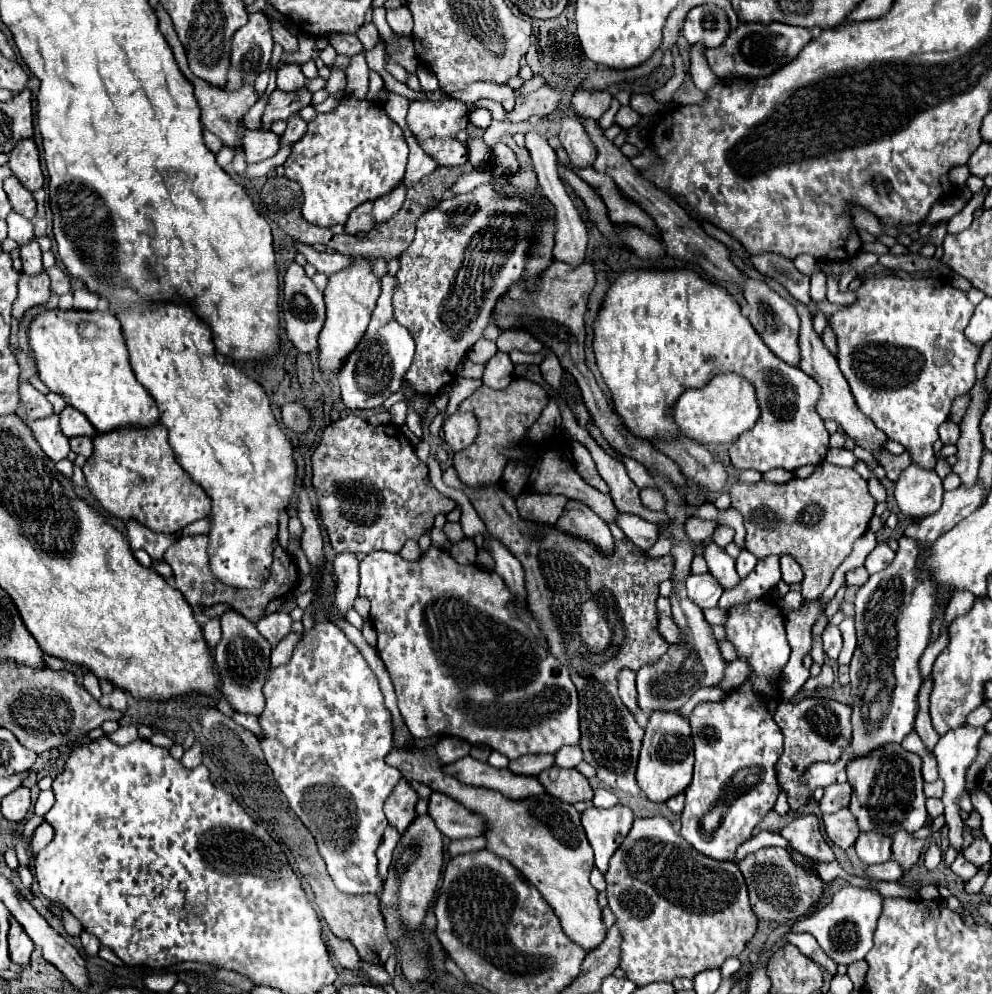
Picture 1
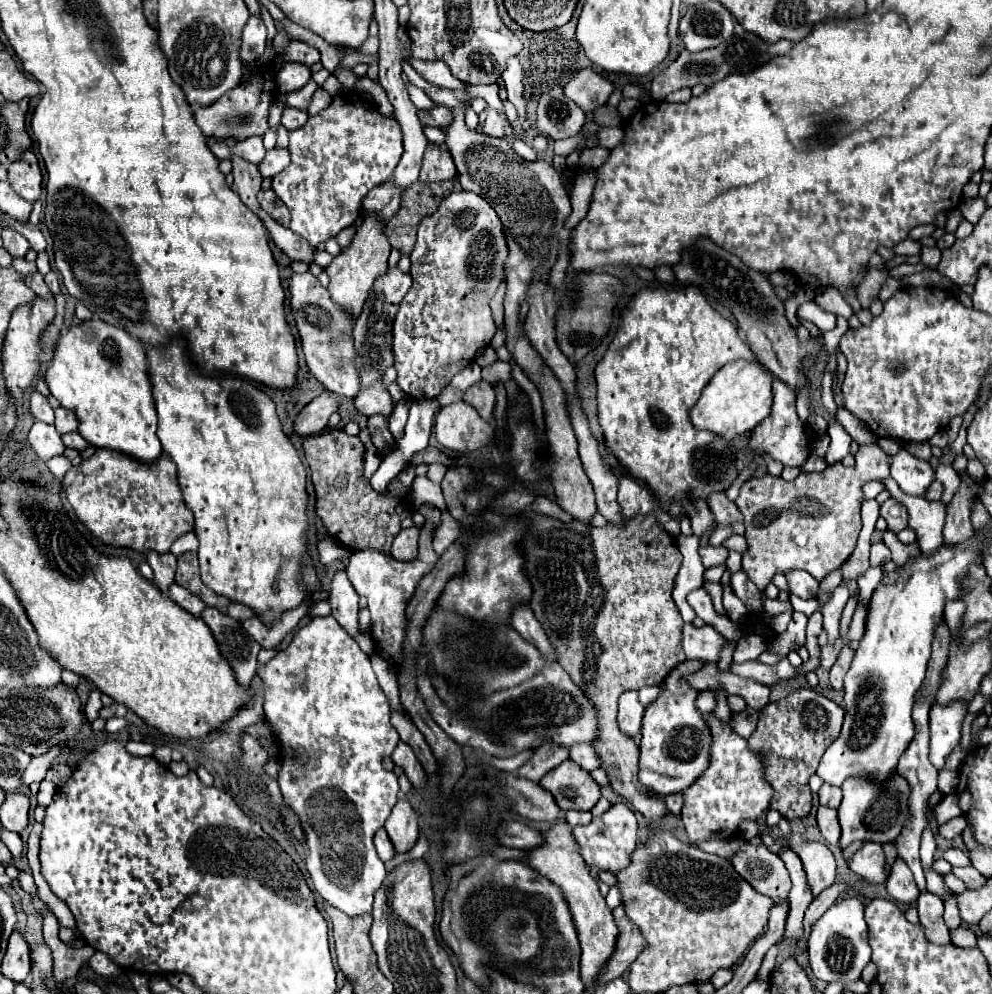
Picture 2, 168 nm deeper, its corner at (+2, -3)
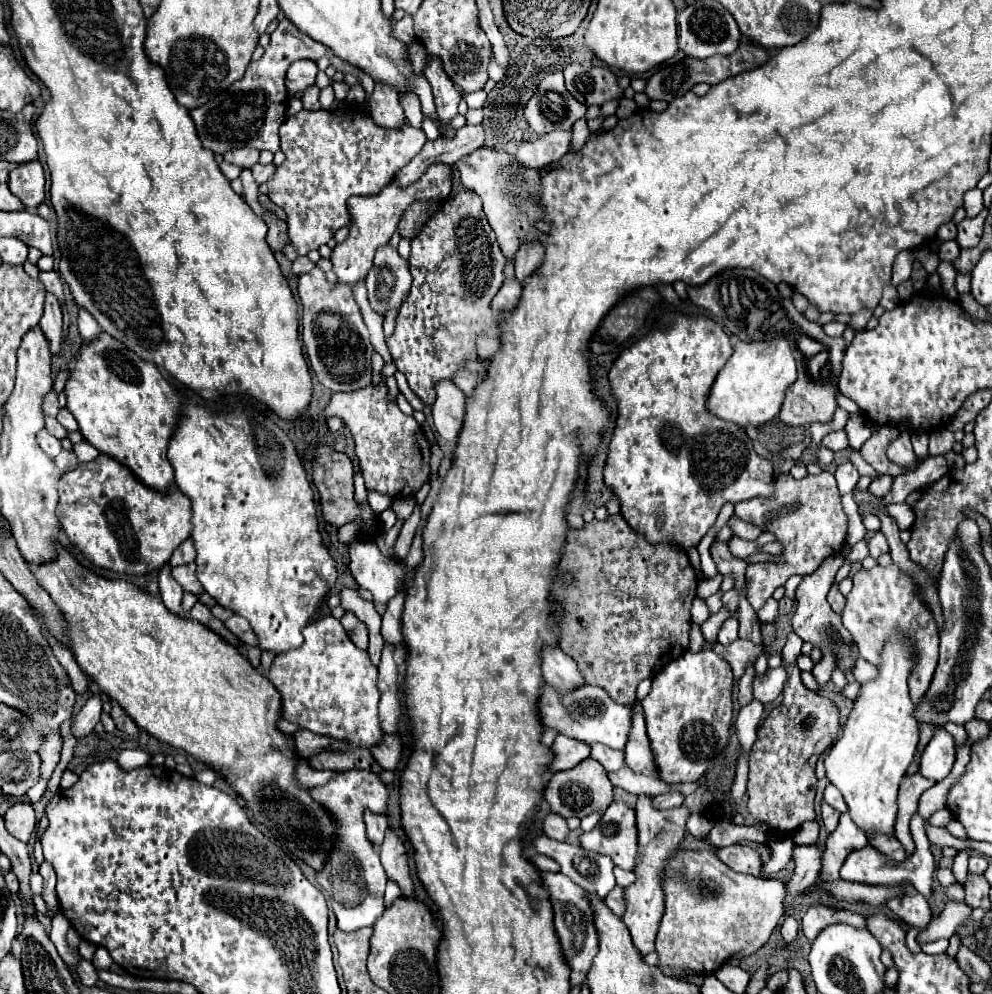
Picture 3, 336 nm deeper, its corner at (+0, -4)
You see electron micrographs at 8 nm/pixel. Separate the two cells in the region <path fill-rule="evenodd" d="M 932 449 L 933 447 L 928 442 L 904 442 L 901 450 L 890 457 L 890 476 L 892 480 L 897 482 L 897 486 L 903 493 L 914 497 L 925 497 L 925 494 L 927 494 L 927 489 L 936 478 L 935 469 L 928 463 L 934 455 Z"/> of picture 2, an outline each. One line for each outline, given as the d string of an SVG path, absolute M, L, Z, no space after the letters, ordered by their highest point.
M904 442L903 443L904 449L919 459L923 459L923 461L929 461L931 457L933 457L933 452L931 445L928 442L924 443L917 443L917 442Z
M904 447L890 457L890 476L907 495L925 497L935 480L935 469L927 461L910 455Z

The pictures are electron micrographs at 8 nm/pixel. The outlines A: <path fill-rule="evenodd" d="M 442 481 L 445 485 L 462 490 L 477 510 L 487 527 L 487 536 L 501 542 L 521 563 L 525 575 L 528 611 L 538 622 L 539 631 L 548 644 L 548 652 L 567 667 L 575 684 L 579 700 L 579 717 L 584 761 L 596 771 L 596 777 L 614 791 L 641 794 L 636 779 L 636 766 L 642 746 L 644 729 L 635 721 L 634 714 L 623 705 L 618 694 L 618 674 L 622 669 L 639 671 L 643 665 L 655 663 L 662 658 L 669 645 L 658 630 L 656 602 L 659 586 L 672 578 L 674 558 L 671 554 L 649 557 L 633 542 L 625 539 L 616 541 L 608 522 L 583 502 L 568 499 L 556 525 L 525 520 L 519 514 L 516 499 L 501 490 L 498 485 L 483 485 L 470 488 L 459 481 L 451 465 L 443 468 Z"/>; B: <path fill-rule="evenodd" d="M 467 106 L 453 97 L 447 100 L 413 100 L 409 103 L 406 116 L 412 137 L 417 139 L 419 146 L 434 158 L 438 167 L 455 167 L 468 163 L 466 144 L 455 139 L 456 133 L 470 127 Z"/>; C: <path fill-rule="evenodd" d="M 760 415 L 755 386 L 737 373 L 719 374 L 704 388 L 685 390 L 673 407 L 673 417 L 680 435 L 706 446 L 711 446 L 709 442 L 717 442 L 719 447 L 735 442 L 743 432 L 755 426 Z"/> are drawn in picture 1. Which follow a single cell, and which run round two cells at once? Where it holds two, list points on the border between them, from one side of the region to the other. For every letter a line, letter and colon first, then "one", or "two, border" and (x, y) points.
A: two, border (556, 525), (562, 531), (585, 538), (607, 555), (611, 552), (615, 540)
B: one
C: one

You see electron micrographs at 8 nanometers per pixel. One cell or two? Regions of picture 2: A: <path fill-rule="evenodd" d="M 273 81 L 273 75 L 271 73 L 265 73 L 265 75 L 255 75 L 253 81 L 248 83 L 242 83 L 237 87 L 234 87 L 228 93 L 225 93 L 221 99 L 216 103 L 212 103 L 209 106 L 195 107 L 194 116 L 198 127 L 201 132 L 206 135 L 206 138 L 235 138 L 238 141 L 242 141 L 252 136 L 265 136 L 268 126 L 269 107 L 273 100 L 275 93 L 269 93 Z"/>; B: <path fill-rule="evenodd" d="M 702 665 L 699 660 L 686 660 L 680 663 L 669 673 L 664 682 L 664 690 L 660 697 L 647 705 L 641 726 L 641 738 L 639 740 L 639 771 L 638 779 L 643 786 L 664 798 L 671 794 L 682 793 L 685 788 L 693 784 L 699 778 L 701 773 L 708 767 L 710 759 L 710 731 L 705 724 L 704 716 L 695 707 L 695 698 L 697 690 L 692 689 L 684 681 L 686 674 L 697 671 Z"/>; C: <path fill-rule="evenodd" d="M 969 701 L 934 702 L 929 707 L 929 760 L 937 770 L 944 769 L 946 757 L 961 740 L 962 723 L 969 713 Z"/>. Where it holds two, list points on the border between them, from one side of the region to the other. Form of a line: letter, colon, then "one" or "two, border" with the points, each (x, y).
A: one
B: one
C: one

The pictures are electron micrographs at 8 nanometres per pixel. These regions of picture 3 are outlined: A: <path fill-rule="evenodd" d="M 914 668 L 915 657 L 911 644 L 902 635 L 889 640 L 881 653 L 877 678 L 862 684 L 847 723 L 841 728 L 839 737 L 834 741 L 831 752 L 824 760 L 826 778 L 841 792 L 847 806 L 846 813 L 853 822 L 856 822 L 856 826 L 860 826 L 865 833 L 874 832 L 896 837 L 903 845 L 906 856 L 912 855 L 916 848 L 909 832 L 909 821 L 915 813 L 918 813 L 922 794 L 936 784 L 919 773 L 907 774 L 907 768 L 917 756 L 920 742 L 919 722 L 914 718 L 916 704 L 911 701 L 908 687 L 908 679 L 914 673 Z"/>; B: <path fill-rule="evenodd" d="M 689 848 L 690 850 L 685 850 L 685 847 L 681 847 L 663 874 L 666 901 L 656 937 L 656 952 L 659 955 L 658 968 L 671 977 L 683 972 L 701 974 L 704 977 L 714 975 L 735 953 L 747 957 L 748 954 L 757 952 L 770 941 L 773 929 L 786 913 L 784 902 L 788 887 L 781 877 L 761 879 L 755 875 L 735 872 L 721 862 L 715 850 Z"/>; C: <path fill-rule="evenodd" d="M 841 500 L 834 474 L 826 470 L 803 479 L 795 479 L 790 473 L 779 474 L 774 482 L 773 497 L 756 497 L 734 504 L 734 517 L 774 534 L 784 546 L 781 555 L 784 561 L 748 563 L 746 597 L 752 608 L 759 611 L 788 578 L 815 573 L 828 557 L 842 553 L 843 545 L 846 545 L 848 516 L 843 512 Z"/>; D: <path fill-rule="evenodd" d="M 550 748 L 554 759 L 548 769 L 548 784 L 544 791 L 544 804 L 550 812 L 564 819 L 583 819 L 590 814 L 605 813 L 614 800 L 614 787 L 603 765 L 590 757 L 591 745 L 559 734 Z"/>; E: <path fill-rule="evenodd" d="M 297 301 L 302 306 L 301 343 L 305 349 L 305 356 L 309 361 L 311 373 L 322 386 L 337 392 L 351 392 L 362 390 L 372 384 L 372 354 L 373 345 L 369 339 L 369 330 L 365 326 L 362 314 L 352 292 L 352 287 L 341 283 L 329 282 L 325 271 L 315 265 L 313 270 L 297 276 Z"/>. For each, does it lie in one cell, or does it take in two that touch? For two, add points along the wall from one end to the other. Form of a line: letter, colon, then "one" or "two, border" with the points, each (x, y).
A: two, border (907, 774), (900, 780), (897, 790), (897, 813), (894, 824), (894, 834), (896, 836)
B: one
C: one
D: two, border (589, 757), (582, 759), (572, 767), (554, 771), (549, 775)
E: one

